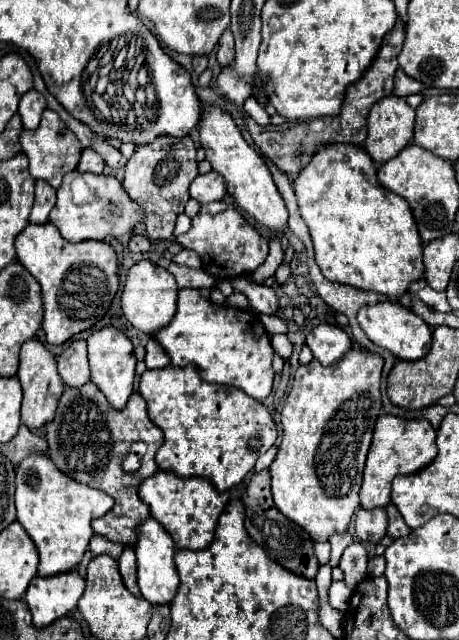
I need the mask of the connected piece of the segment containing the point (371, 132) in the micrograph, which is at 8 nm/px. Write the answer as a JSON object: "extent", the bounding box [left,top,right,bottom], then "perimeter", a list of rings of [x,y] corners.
{"extent":[364,97,414,163],"perimeter":[[[384,97],[368,113],[368,137],[364,149],[376,163],[384,163],[402,151],[412,137],[414,109],[400,97]]]}

